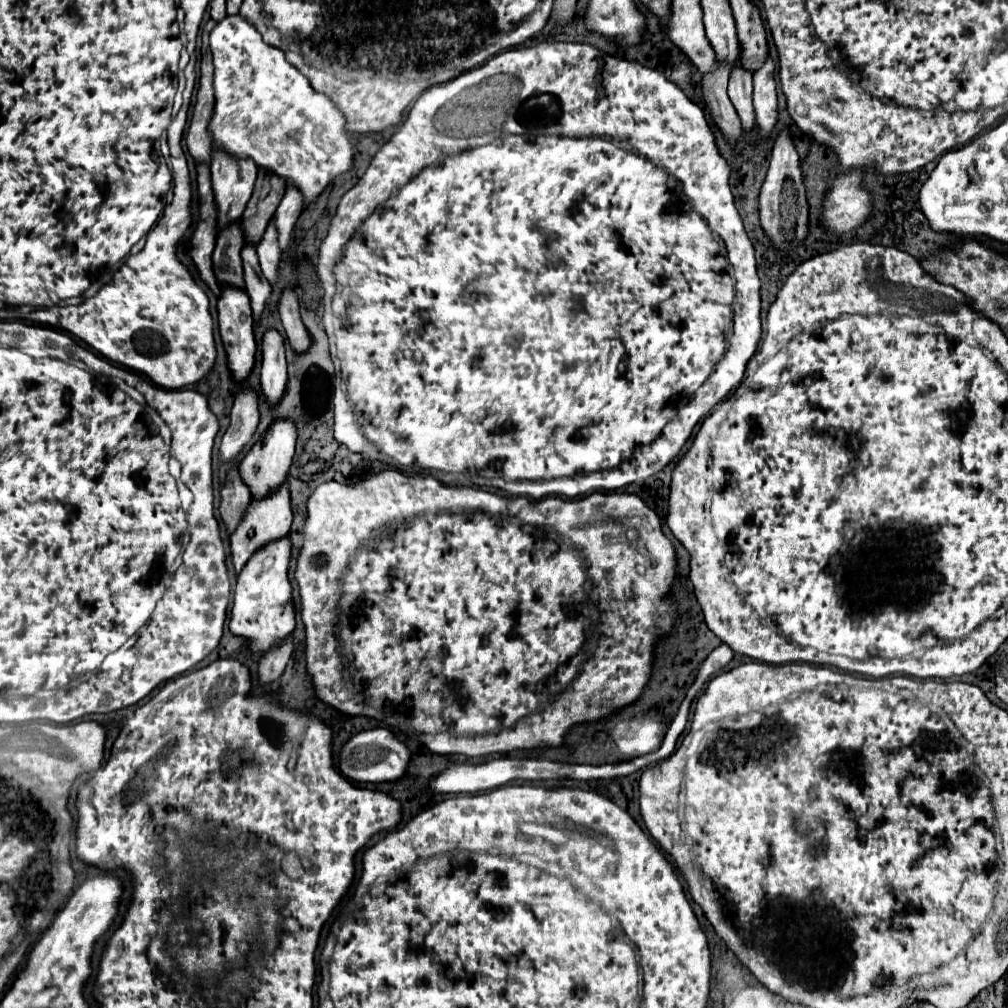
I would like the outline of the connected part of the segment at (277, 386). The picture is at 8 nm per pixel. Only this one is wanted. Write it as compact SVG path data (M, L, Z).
M269 329L269 331L263 333L261 353L263 353L263 365L261 365L261 395L265 395L271 405L275 405L275 403L279 403L281 395L285 393L285 385L287 385L285 341L283 341L283 335L277 329Z

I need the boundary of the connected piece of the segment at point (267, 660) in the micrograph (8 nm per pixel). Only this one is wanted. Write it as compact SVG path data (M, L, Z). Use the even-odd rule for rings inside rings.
M293 635L283 639L283 643L271 647L271 651L267 651L267 655L261 657L261 661L259 661L259 679L265 681L265 683L279 679L279 675L283 673L291 653L293 653Z

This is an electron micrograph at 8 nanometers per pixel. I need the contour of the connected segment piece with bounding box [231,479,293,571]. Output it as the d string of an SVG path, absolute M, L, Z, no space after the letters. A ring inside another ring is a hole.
M285 479L283 487L279 487L275 495L267 495L267 499L259 499L259 503L251 499L251 503L247 505L247 515L243 515L239 527L231 533L231 551L233 551L235 569L241 571L241 567L247 563L247 559L253 555L257 547L287 535L291 523L293 523L293 511L291 511L291 495L289 495L289 479Z

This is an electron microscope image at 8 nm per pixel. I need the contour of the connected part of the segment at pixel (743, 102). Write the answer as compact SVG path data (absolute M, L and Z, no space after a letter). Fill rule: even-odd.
M739 57L739 63L735 63L735 67L731 69L731 75L729 75L729 99L741 117L743 129L751 129L755 125L755 111L753 111L753 103L751 103L751 93L753 93L751 73L743 71L741 57Z

